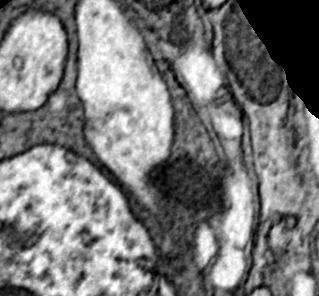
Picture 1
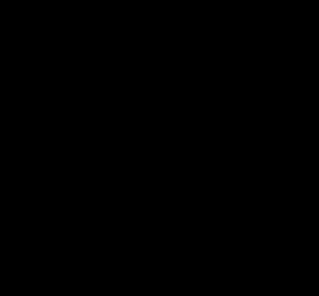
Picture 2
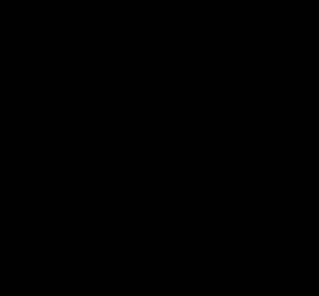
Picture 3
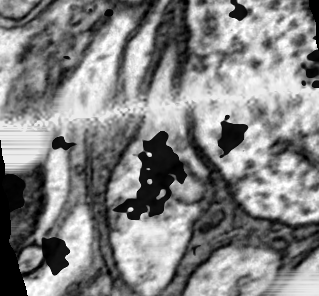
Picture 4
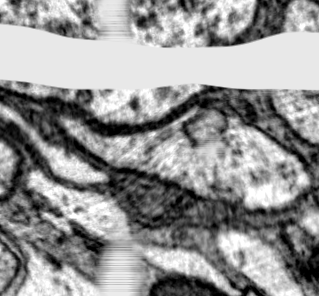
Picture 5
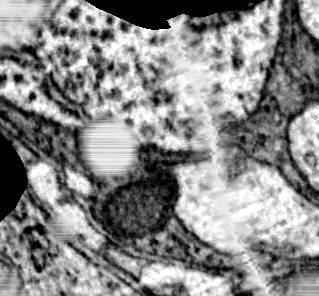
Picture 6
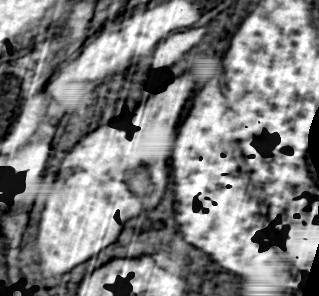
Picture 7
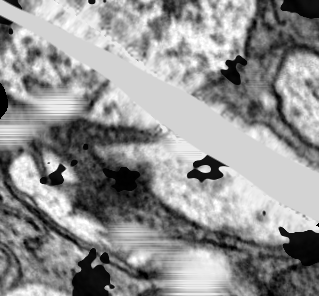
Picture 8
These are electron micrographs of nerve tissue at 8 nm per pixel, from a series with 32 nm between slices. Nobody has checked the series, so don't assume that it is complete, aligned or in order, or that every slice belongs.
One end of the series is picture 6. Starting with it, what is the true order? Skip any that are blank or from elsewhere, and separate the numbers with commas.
6, 1, 8, 7, 4, 5

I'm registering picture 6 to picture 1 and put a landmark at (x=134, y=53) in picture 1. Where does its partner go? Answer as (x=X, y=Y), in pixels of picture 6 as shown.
(x=264, y=235)

